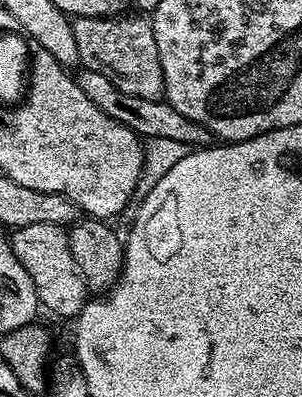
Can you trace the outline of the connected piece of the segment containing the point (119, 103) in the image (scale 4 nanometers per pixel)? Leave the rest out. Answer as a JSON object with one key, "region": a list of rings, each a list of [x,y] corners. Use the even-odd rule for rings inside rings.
{"region":[[[80,68],[78,72],[77,80],[81,91],[85,91],[85,95],[90,101],[101,111],[105,111],[105,115],[109,115],[109,119],[129,127],[134,133],[138,133],[140,138],[177,139],[178,142],[185,143],[190,147],[206,147],[212,144],[213,134],[209,130],[193,123],[193,119],[185,119],[185,115],[181,115],[181,111],[177,111],[173,106],[167,104],[166,100],[150,101],[141,99],[137,95],[125,95],[107,76],[101,75],[101,71]]]}

